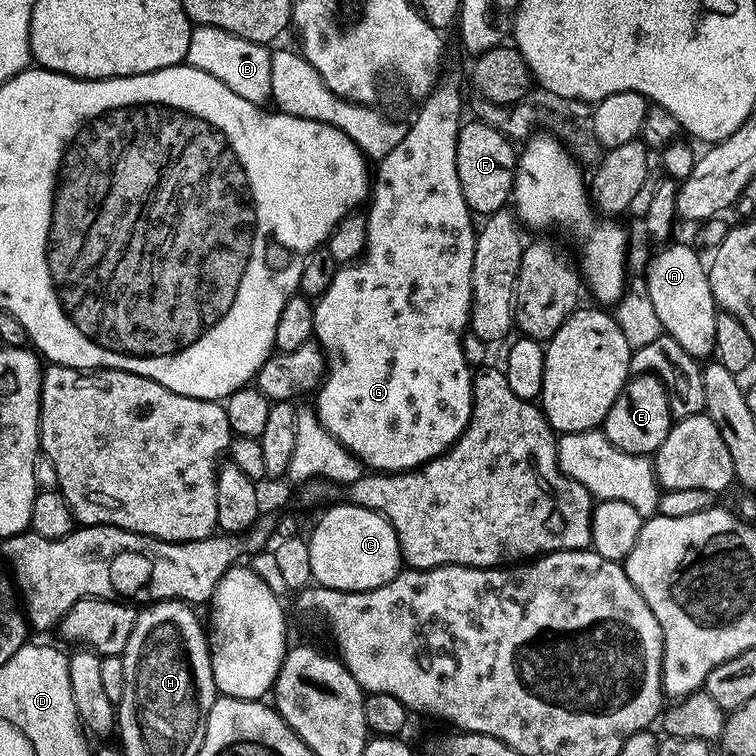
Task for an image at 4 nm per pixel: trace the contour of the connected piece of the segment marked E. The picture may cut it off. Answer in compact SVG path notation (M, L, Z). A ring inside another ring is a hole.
M632 376L618 394L614 406L610 406L602 431L614 446L618 446L618 450L651 457L660 449L662 442L666 442L666 434L673 423L668 395L660 379L657 376Z

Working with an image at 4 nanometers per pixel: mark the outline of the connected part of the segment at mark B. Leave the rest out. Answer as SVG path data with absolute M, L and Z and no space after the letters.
M209 24L193 27L190 34L190 50L187 65L197 68L210 78L218 78L222 86L230 86L238 98L246 98L246 102L264 106L272 99L270 86L270 62L272 52L268 44L255 44L241 36L230 34L225 28L215 28Z

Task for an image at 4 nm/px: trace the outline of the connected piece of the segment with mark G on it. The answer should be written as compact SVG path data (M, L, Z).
M445 71L441 75L440 79L436 82L436 87L433 88L430 95L424 97L419 101L418 107L420 108L416 112L416 117L412 120L412 125L409 123L404 129L404 137L402 142L398 142L398 146L394 146L394 150L390 150L390 154L386 154L386 158L382 158L378 161L374 168L374 179L370 184L370 199L367 201L366 209L366 246L364 247L362 255L343 265L337 267L332 281L321 296L315 301L312 313L314 314L314 326L312 327L314 333L314 339L319 344L321 350L324 351L324 358L326 361L326 371L323 380L320 382L320 387L316 389L314 393L314 411L316 416L320 420L320 424L324 427L330 435L337 440L338 443L348 452L351 452L353 456L360 459L361 465L365 469L372 472L411 472L414 468L420 468L426 462L430 462L436 456L440 456L445 450L452 447L459 436L461 436L466 430L466 426L470 422L470 414L472 413L472 381L474 379L473 369L468 369L468 356L464 353L464 332L469 331L470 325L468 319L472 313L472 271L474 270L474 250L476 249L476 233L477 229L472 228L472 220L474 220L473 213L468 210L468 203L466 198L462 198L462 186L458 182L458 166L456 165L456 155L458 154L458 134L460 133L460 126L462 123L462 117L460 117L460 111L464 108L464 100L460 97L460 76L456 72Z

